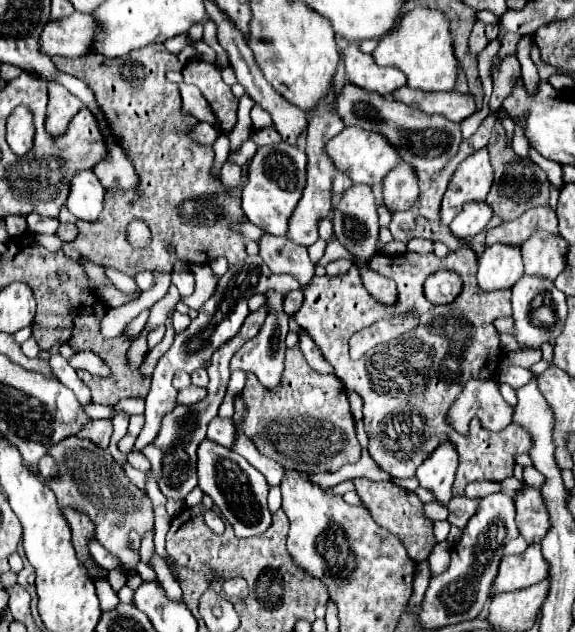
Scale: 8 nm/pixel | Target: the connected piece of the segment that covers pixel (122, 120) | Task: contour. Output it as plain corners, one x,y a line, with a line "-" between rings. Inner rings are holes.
159,43
145,45
127,57
53,57
53,63
59,71
75,75
93,89
99,109
141,177
139,195
137,191
109,189
99,221
87,223
79,219
75,223
79,233
65,245
65,257
71,261
87,259
101,267
113,267
129,277
135,277
139,271
171,273
175,259
201,265
217,257
225,257
229,265
243,261
247,257
245,237
233,229
233,223
245,221
241,191
243,185
247,185
249,163
243,165
239,189
223,189
223,181
211,171
215,161
213,149
197,145
187,137
187,127
195,125
197,119
181,113
179,89
165,77
167,71
183,69
179,57
-
135,217
143,219
151,229
151,245
147,249
133,249
125,239
125,227
-
169,243
175,245
175,255
167,251

